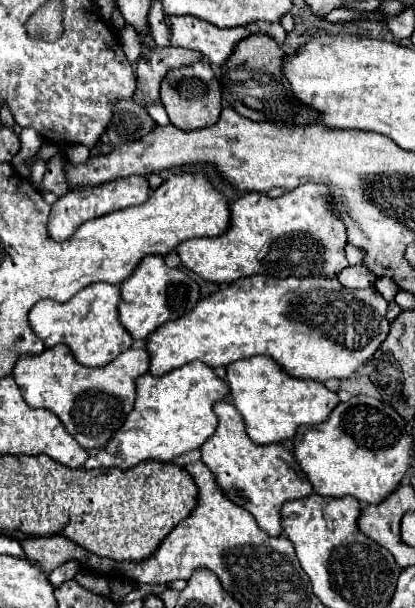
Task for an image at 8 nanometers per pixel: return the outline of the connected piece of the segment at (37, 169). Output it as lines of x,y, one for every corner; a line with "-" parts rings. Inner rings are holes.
38,159
33,163
31,169
31,184
39,190
41,189
41,182
45,173
46,162

